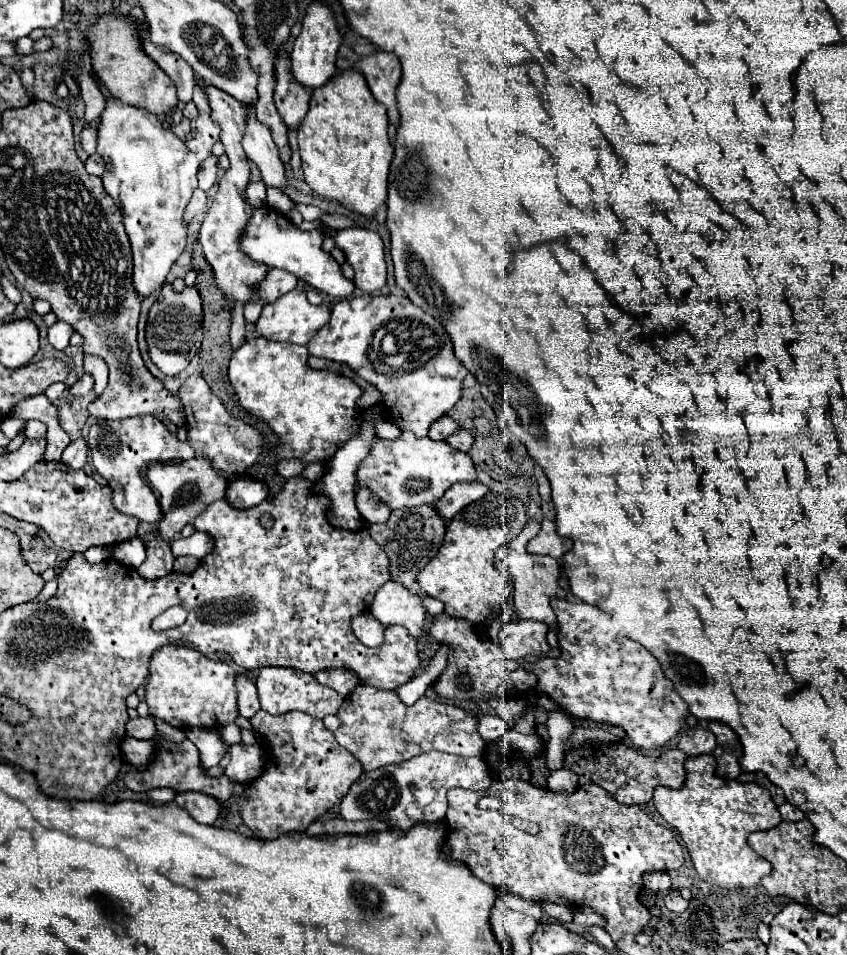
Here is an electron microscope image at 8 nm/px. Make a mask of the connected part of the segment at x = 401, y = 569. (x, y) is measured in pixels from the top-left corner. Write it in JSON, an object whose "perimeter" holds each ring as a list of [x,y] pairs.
{"perimeter":[[[415,506],[415,508],[403,508],[391,512],[391,518],[387,524],[371,524],[369,532],[373,540],[387,552],[391,562],[391,578],[401,582],[405,588],[409,588],[417,574],[423,570],[423,566],[437,554],[437,550],[443,544],[447,522],[435,514],[433,506]]]}

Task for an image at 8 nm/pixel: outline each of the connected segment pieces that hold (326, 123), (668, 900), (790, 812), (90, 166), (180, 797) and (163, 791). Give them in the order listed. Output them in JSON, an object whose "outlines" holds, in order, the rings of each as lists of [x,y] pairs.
{"outlines":[[[[355,70],[333,76],[331,82],[313,92],[311,108],[297,130],[297,138],[309,188],[351,212],[373,218],[387,198],[393,146],[387,136],[387,112],[367,92],[367,82]]],[[[671,890],[667,896],[665,896],[665,906],[671,910],[671,912],[675,912],[675,914],[681,914],[685,908],[687,908],[687,900],[685,898],[681,898],[681,894],[677,892],[677,890]]],[[[789,802],[779,806],[779,812],[781,812],[783,820],[801,820],[801,818],[805,818],[805,814],[799,808],[795,808],[793,804],[789,804]]],[[[91,154],[91,156],[87,158],[87,162],[85,162],[85,168],[87,168],[89,174],[101,176],[101,174],[105,172],[105,162],[103,162],[103,158],[101,158],[99,154]]],[[[201,792],[177,794],[177,804],[199,824],[213,824],[221,814],[221,804],[211,796],[203,796]]],[[[155,788],[147,792],[149,799],[155,803],[167,803],[173,801],[176,792],[170,788]]]]}

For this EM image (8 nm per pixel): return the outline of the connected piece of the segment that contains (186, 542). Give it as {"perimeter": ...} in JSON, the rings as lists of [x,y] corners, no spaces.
{"perimeter":[[[195,532],[189,538],[177,538],[171,542],[171,552],[175,558],[195,556],[201,560],[203,556],[207,556],[207,552],[211,552],[211,548],[213,548],[213,540],[205,532]]]}

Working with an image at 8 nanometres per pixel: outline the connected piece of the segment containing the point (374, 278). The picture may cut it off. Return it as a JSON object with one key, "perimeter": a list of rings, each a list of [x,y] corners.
{"perimeter":[[[319,226],[323,234],[335,240],[335,246],[345,252],[347,262],[355,270],[355,286],[367,294],[373,294],[385,286],[387,266],[383,256],[383,240],[379,234],[363,228],[327,230]]]}

